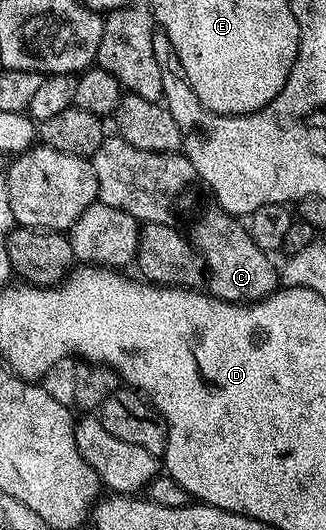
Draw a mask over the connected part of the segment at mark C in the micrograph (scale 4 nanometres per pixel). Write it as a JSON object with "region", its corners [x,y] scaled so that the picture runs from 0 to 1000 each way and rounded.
{"region":[[[650,392],[617,411],[604,436],[586,442],[638,513],[635,547],[687,570],[794,570],[825,560],[856,540],[856,509],[837,504],[822,477],[770,453],[761,432],[724,409],[675,392]]]}

